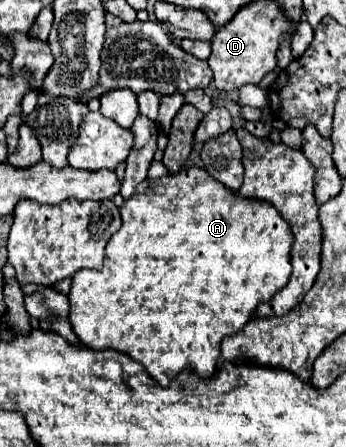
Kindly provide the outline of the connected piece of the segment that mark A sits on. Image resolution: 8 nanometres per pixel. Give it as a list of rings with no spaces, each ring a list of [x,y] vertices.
[[[192,166],[192,168],[182,168],[178,174],[168,174],[158,180],[144,180],[136,186],[136,192],[124,200],[122,208],[122,228],[110,238],[106,244],[106,258],[102,270],[80,270],[72,278],[72,290],[68,294],[72,314],[70,314],[70,324],[80,342],[92,350],[118,350],[128,354],[130,358],[142,362],[142,366],[148,370],[148,374],[160,384],[160,386],[170,386],[170,382],[184,372],[186,368],[192,368],[192,372],[200,378],[208,378],[214,372],[216,366],[216,352],[220,348],[220,342],[224,336],[232,336],[236,332],[242,332],[244,326],[254,318],[252,314],[256,312],[256,306],[262,302],[268,302],[276,292],[280,292],[290,278],[292,272],[292,228],[288,222],[278,214],[276,206],[272,206],[266,200],[258,198],[244,198],[218,180],[214,180],[204,168]]]

